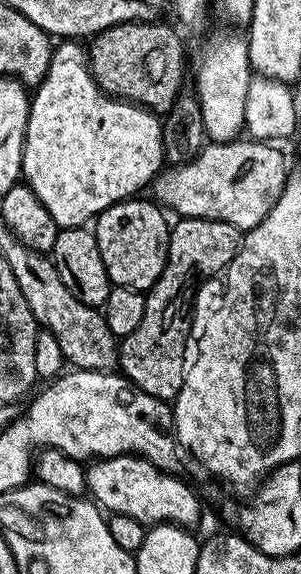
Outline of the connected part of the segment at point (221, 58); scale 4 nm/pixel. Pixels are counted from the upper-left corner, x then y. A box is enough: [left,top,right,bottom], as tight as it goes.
[197,34,253,143]

